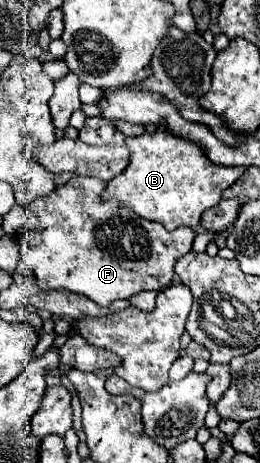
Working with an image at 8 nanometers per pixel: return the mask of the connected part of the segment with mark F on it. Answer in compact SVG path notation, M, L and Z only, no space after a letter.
M73 175L67 183L57 185L53 193L41 195L29 205L29 219L17 233L21 245L19 265L35 273L37 285L41 289L67 289L87 295L97 305L109 307L115 299L129 299L141 291L159 291L171 285L171 279L175 275L173 267L185 253L191 251L197 233L189 227L165 231L161 223L147 221L135 215L133 209L125 205L101 199L101 193L105 193L105 185L107 183L101 179Z

